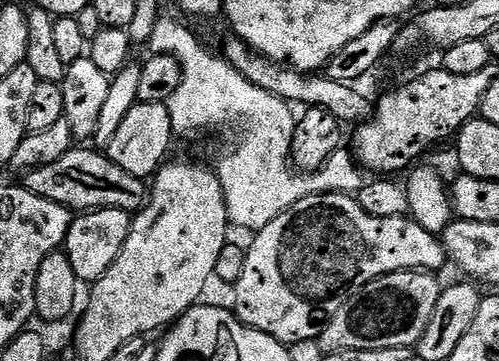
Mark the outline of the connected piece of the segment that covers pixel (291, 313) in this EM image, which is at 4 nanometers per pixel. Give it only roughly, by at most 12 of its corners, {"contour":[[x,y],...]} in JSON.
{"contour":[[317,194],[257,231],[246,326],[320,337],[356,291],[438,272],[439,235]]}

